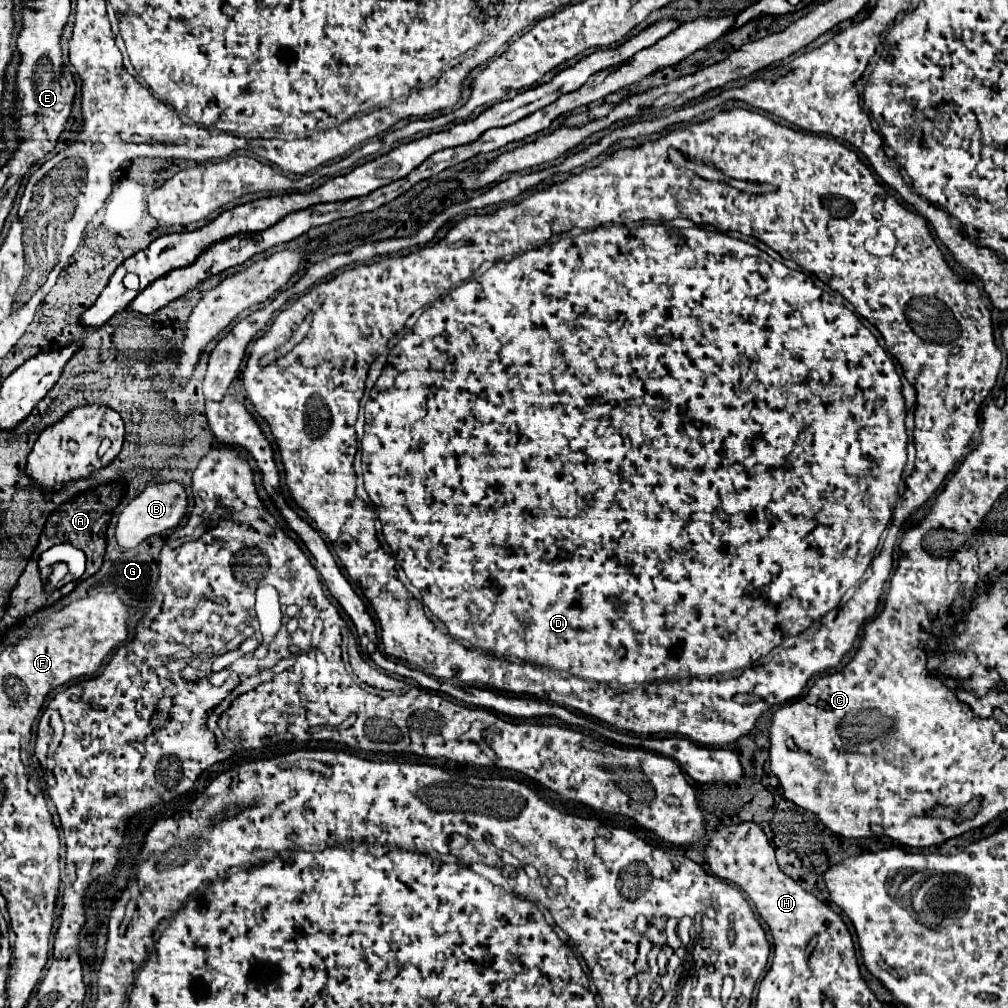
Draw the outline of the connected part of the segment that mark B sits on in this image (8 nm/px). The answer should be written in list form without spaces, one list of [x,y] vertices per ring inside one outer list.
[[[158,483],[158,485],[148,485],[134,501],[122,507],[116,523],[116,541],[122,549],[134,549],[138,547],[144,539],[156,533],[164,533],[168,529],[174,529],[180,519],[186,513],[186,493],[180,483]]]

